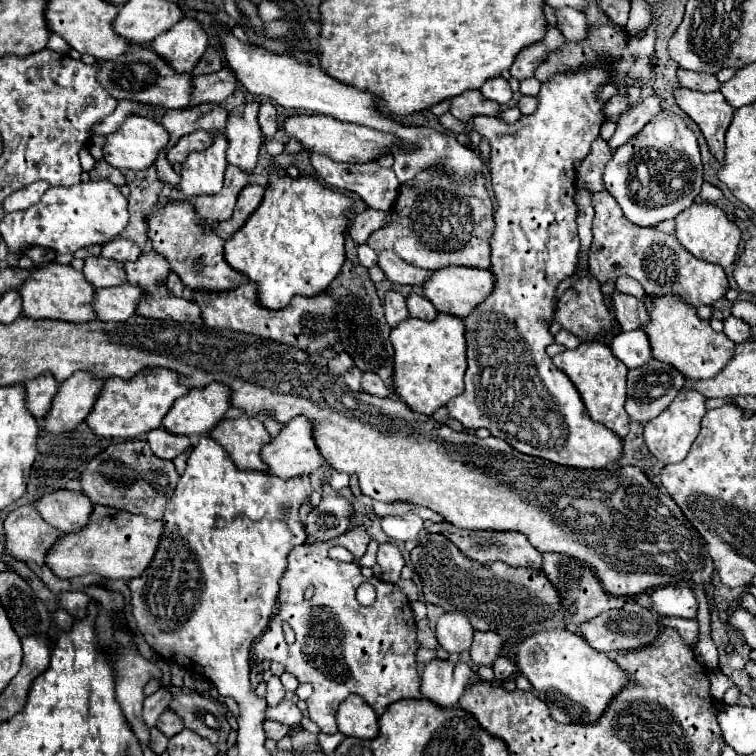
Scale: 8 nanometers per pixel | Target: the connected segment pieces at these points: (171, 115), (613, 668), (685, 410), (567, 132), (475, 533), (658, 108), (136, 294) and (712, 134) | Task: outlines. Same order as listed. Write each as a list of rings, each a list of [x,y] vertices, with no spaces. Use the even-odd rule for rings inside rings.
[[[197,104],[197,106],[187,106],[181,110],[165,110],[159,122],[169,130],[169,148],[177,144],[177,140],[185,134],[191,134],[195,130],[205,130],[205,132],[217,132],[225,130],[229,112],[221,104]]]
[[[547,630],[525,638],[517,646],[517,666],[521,674],[533,684],[535,696],[543,700],[551,716],[563,724],[595,724],[607,712],[613,698],[631,684],[631,676],[627,676],[627,672],[621,670],[621,666],[615,664],[615,660],[609,654],[597,652],[585,638],[567,630]]]
[[[683,388],[679,392],[679,396],[669,404],[667,410],[663,410],[657,418],[653,418],[651,422],[645,424],[645,428],[643,428],[645,446],[649,448],[649,452],[655,458],[659,458],[665,464],[685,460],[691,444],[695,442],[695,438],[699,434],[699,424],[701,424],[701,418],[705,416],[705,412],[707,412],[707,398],[701,396],[701,392],[697,392],[697,390]]]
[[[605,64],[593,66],[589,70],[581,70],[581,72],[573,72],[573,74],[561,74],[555,76],[549,82],[541,84],[541,92],[537,96],[539,106],[533,114],[523,116],[519,122],[515,124],[505,124],[499,118],[489,118],[489,116],[475,116],[473,118],[473,130],[479,132],[483,138],[489,140],[491,144],[491,160],[489,160],[489,170],[491,170],[491,182],[493,182],[493,192],[497,198],[497,212],[495,212],[495,232],[493,232],[493,240],[491,240],[491,270],[495,274],[497,280],[497,288],[493,290],[493,296],[489,296],[489,300],[485,300],[485,304],[481,304],[481,308],[477,308],[477,312],[473,312],[469,318],[465,318],[465,338],[467,338],[467,372],[465,372],[465,392],[457,398],[453,398],[447,408],[451,418],[459,420],[465,428],[487,428],[493,436],[503,438],[507,444],[511,444],[515,450],[529,454],[529,456],[537,456],[537,458],[545,458],[549,462],[557,462],[561,466],[573,466],[573,468],[591,468],[591,470],[601,470],[607,464],[617,464],[623,460],[625,448],[623,448],[623,438],[617,436],[613,430],[603,428],[601,424],[593,422],[589,418],[589,414],[585,412],[585,406],[581,404],[581,396],[577,396],[577,388],[573,388],[573,384],[569,384],[569,378],[563,372],[557,372],[557,368],[553,368],[551,358],[547,356],[545,348],[549,344],[553,344],[553,336],[549,334],[549,324],[553,320],[553,312],[555,312],[555,288],[561,280],[565,280],[565,276],[571,276],[575,272],[575,264],[577,264],[577,252],[579,252],[579,234],[577,234],[577,204],[573,200],[575,196],[575,158],[579,156],[587,156],[591,142],[599,136],[599,128],[603,124],[603,102],[595,98],[597,90],[607,84],[609,80],[609,68]]]
[[[451,530],[447,532],[447,538],[471,560],[479,562],[479,564],[493,564],[493,562],[505,562],[509,566],[523,566],[523,568],[531,568],[535,572],[543,570],[543,554],[533,548],[533,544],[529,542],[527,536],[523,536],[521,532],[493,532],[493,530]]]
[[[655,92],[653,96],[643,98],[639,104],[635,104],[625,114],[621,114],[621,118],[617,120],[617,132],[609,140],[609,146],[615,150],[621,144],[625,144],[627,140],[631,140],[637,132],[641,132],[641,128],[645,128],[645,124],[649,124],[657,114],[663,112],[663,102],[665,102],[665,98]]]
[[[121,284],[97,290],[93,300],[97,320],[103,322],[123,322],[129,320],[139,306],[143,290],[137,284]]]
[[[677,88],[675,98],[679,108],[701,128],[711,154],[725,162],[725,132],[731,124],[735,108],[725,100],[721,92],[695,92]]]

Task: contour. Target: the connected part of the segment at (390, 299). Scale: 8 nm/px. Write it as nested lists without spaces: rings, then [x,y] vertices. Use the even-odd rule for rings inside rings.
[[[395,290],[387,292],[387,296],[385,296],[385,318],[387,318],[387,322],[389,322],[391,328],[395,328],[401,320],[409,318],[403,294],[399,294]]]

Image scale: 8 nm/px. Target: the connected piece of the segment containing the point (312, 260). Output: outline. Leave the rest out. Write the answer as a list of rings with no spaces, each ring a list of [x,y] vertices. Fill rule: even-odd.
[[[275,166],[263,202],[225,242],[225,258],[257,284],[263,306],[271,310],[285,308],[297,294],[313,296],[323,292],[339,274],[345,262],[345,230],[351,208],[353,200],[349,196],[321,186],[317,178],[291,178],[285,168]]]

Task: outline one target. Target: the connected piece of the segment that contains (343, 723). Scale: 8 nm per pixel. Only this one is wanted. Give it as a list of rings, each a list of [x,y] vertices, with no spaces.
[[[349,694],[347,700],[341,702],[337,710],[337,726],[339,732],[353,738],[375,738],[379,732],[377,726],[377,714],[373,708],[357,694]]]

